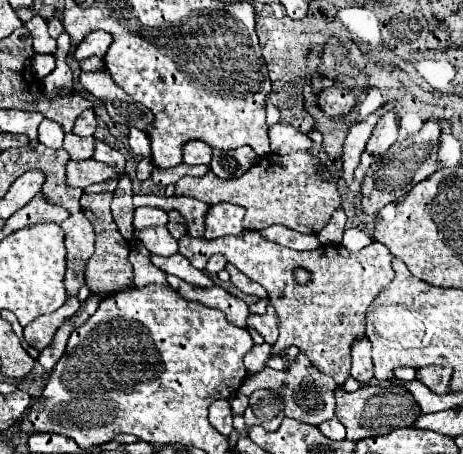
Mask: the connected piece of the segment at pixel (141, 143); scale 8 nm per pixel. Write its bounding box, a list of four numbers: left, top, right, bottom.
[129,128,151,156]

